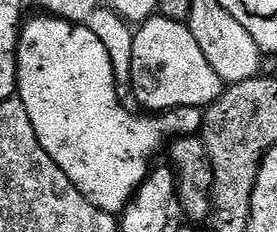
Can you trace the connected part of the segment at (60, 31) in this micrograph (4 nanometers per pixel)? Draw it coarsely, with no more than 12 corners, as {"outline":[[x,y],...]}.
{"outline":[[37,16],[16,97],[36,140],[118,216],[203,111],[133,114],[87,25]]}

